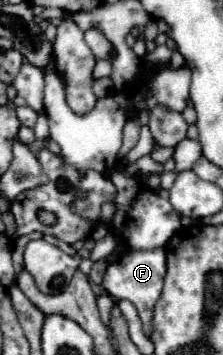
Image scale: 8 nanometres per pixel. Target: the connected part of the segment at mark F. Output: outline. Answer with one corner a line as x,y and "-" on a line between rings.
154,249
148,253
136,253
136,251
126,251
122,253
112,265
108,265
104,279
102,279
102,289
114,297
116,301
128,299
130,303
136,305
136,311
140,315
144,333
150,337
152,335
152,319
154,319
154,305
162,295
164,287
164,275
166,275
166,251
164,249

